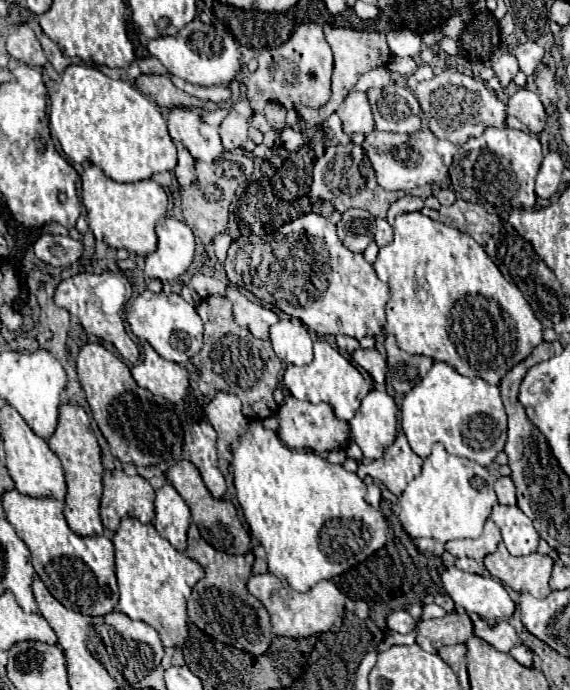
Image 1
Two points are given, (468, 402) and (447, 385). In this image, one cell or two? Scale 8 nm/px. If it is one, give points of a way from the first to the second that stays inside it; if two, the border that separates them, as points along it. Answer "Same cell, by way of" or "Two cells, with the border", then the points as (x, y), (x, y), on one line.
Same cell, by way of (461, 393)

